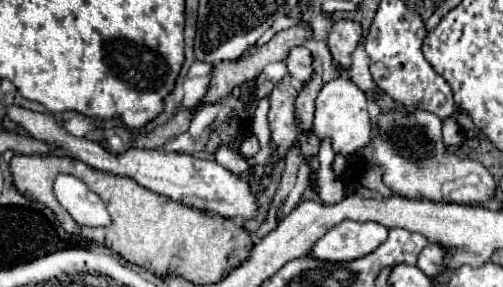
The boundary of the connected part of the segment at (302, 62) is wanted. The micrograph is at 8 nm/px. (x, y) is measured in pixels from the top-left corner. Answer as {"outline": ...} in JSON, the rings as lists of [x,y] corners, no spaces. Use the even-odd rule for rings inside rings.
{"outline":[[[294,46],[294,48],[288,52],[286,66],[288,66],[290,76],[298,78],[300,82],[307,82],[313,72],[311,51],[308,50],[308,48],[304,48],[304,46]]]}

